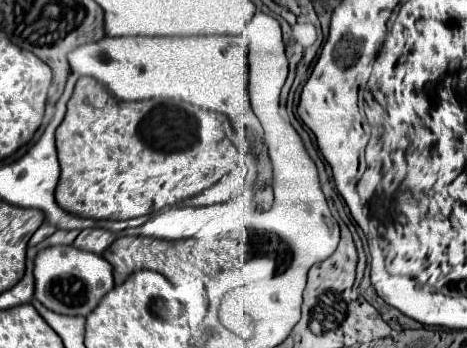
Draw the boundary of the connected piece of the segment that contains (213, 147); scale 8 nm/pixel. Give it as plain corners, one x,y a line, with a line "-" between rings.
79,78
67,104
65,120
55,134
61,164
61,180
55,190
57,204
63,210
83,218
129,220
153,214
165,206
201,194
229,174
239,162
239,152
225,134
225,124
227,118
223,114
203,110
187,102
121,102
95,78

